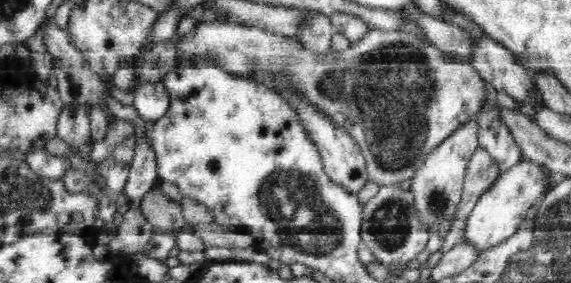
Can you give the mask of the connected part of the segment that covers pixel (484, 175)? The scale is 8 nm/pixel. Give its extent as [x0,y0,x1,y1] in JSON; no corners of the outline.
[457,148,501,222]

